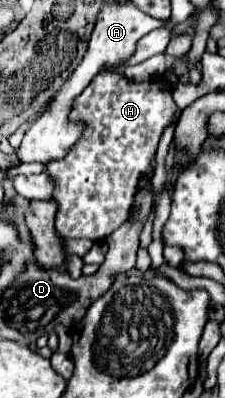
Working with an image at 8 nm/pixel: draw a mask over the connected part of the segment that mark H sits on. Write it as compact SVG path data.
M102 71L96 75L96 79L92 79L92 83L88 83L88 87L74 99L74 105L68 113L72 123L84 125L76 147L72 147L64 159L54 159L46 165L46 171L54 181L52 199L58 203L56 231L64 239L90 239L94 243L106 241L106 237L116 227L120 227L124 219L128 219L136 187L140 179L152 171L152 159L156 155L158 141L170 123L178 123L180 113L182 111L176 107L172 91L166 87L162 77L152 77L148 81L136 83L120 71Z

